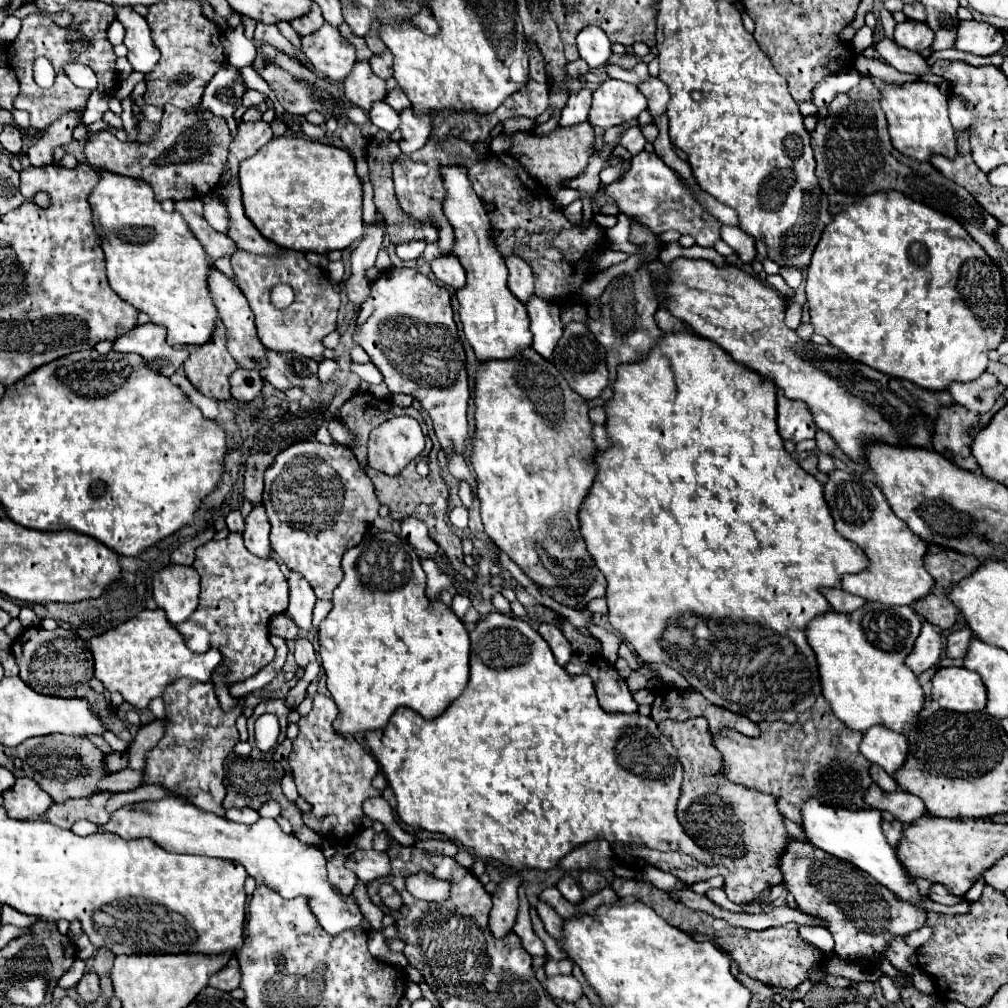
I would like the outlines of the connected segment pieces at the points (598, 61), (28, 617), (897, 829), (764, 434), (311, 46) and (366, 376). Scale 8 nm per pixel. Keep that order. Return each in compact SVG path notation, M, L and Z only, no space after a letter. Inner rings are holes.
M586 26L578 34L578 50L580 58L590 68L604 68L608 64L608 58L612 56L612 42L608 40L606 32L598 26Z
M30 607L21 608L19 620L25 628L30 626L39 626L41 622L41 620Z
M892 820L892 822L882 822L882 828L886 834L886 840L896 848L900 838L904 836L904 824L900 824L898 820Z
M666 334L664 340L660 340L660 344L652 348L652 356L648 356L648 360L642 360L640 364L622 364L618 368L614 398L606 402L606 416L606 428L612 440L612 448L608 452L596 454L596 462L600 468L590 488L590 494L586 496L586 504L582 504L580 530L582 538L586 540L588 552L592 554L596 566L608 582L606 600L610 610L610 624L634 646L642 662L662 662L670 668L676 668L690 682L690 686L696 692L704 694L704 698L712 704L726 708L734 714L746 716L756 724L766 720L782 720L788 724L796 724L798 716L810 710L816 698L822 694L816 654L806 640L808 624L816 616L830 610L830 604L820 594L820 588L838 586L842 576L866 570L870 566L870 560L858 546L854 546L854 542L844 540L834 530L834 520L824 500L824 486L814 476L806 474L798 466L798 462L784 450L776 426L776 386L770 380L760 378L760 374L752 372L750 368L736 364L732 356L712 340L694 334ZM696 618L704 622L700 624L700 632L696 632ZM708 624L730 624L722 642L716 642L710 636ZM726 640L746 640L754 646L754 652L718 652L722 650L722 644Z
M324 24L324 28L312 36L304 36L302 52L312 66L330 80L344 80L356 64L356 50L340 36L338 28L332 28L330 24Z
M368 362L368 364L352 364L352 372L358 374L362 380L366 380L368 384L380 384L382 382L382 376L380 376L380 370Z

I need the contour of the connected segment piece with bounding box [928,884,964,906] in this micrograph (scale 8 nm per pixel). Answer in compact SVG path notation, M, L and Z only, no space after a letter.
M932 884L930 892L928 892L928 898L934 900L934 902L938 902L938 904L946 904L946 906L954 906L954 904L964 902L964 898L954 896L954 894L948 892L948 888L942 886L942 884Z

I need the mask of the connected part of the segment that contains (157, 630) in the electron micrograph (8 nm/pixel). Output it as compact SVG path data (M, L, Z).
M142 610L128 622L94 636L90 640L90 650L94 656L94 676L110 692L120 692L126 702L134 708L144 710L154 698L160 698L164 688L178 678L192 678L198 682L208 682L212 670L222 662L222 654L216 648L208 652L192 652L182 634L168 624L162 610Z

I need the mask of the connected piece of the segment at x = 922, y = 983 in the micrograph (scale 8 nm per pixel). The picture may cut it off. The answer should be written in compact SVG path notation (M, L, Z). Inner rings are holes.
M918 970L912 978L914 978L914 986L916 986L920 992L924 992L924 994L932 994L932 992L934 992L932 980L930 980L922 970Z

